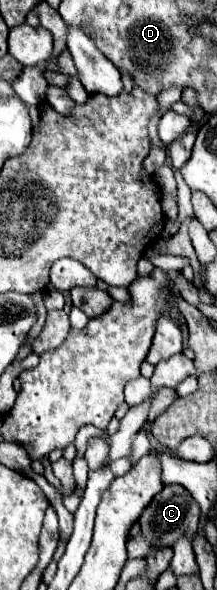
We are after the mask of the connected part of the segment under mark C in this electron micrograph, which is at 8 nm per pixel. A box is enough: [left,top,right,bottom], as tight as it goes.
[128,485,200,559]

